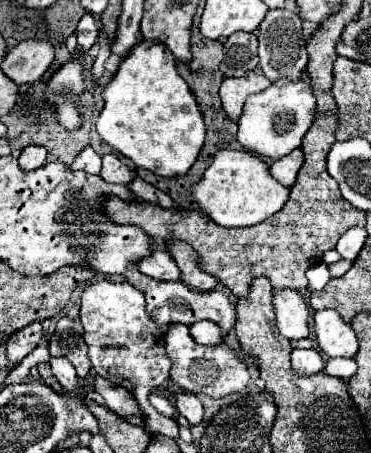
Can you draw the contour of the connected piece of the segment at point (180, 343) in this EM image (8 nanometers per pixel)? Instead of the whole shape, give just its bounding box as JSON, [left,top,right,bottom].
[165,324,249,398]

